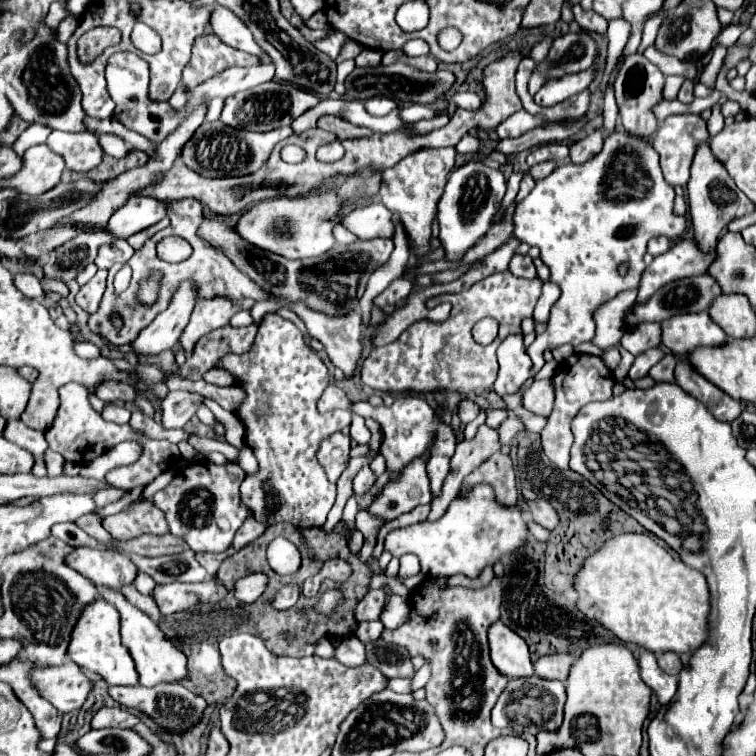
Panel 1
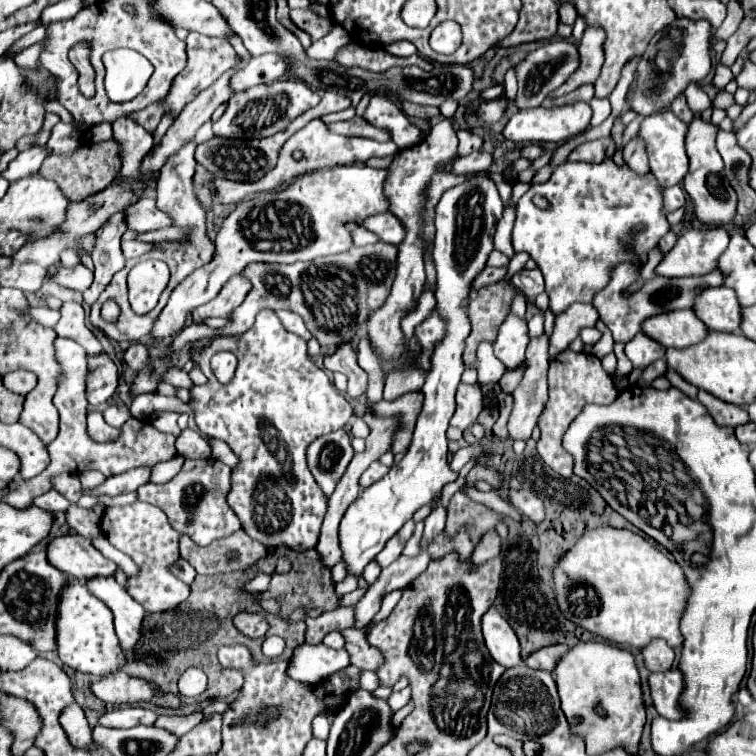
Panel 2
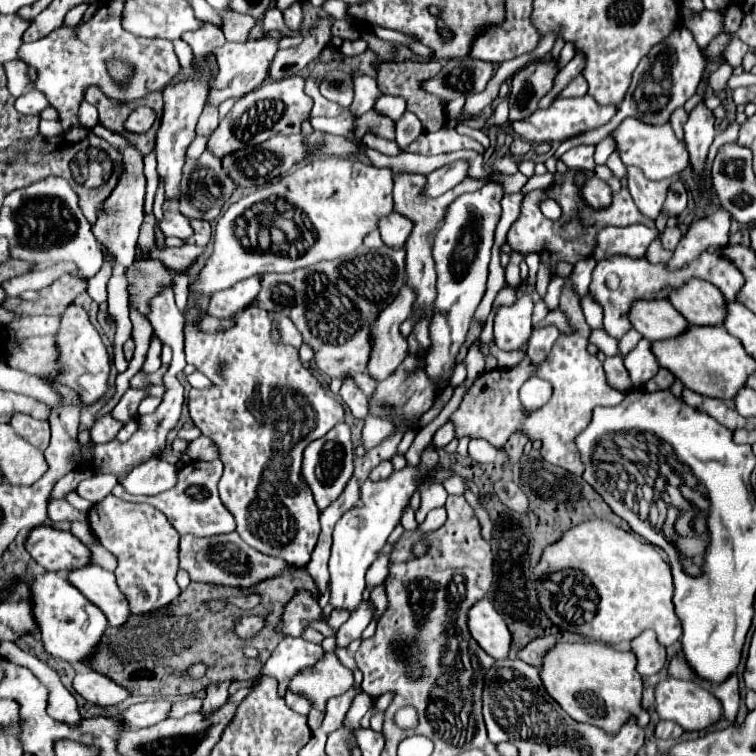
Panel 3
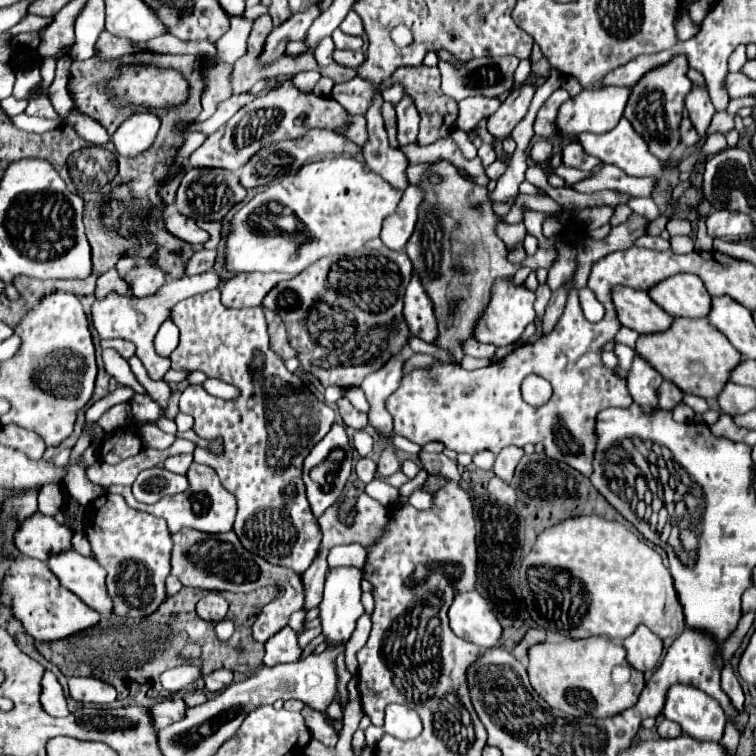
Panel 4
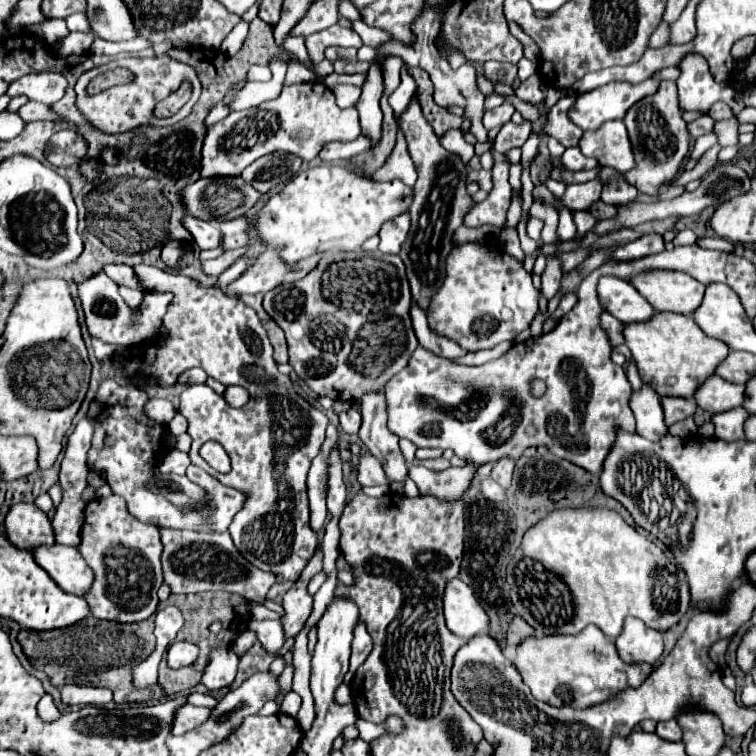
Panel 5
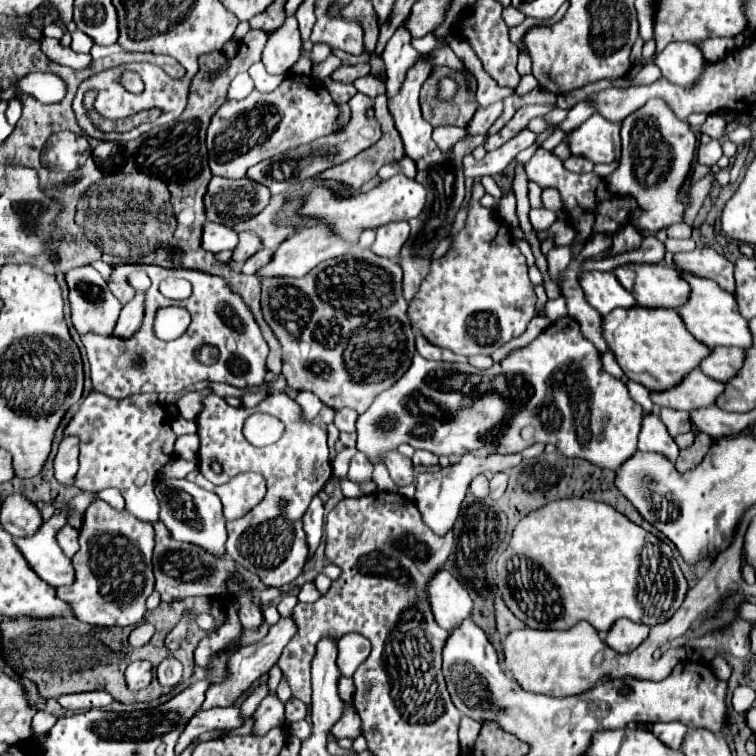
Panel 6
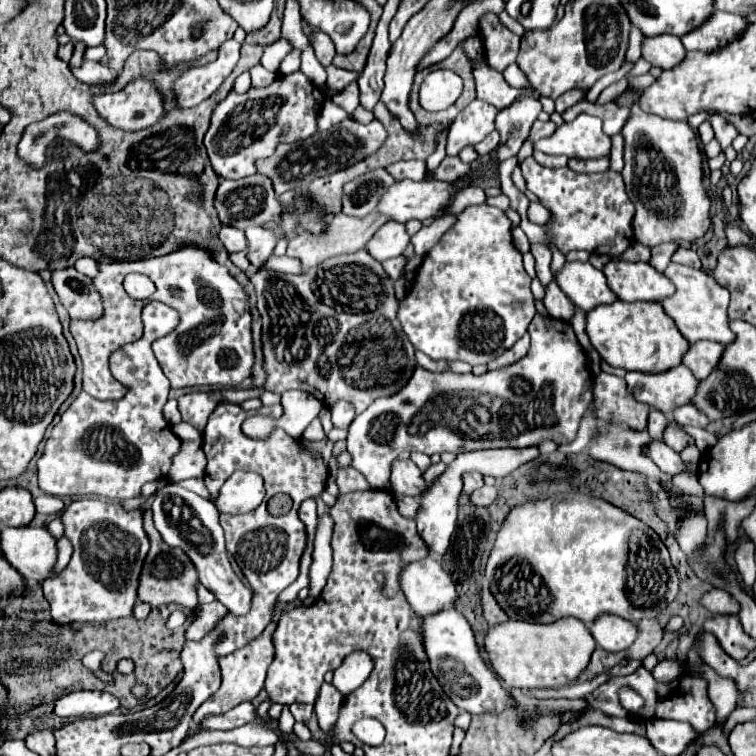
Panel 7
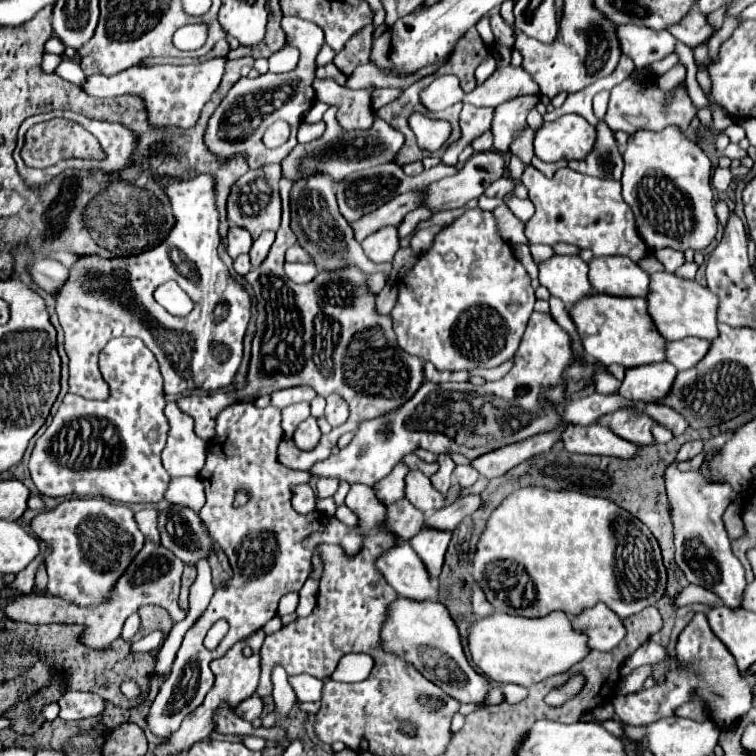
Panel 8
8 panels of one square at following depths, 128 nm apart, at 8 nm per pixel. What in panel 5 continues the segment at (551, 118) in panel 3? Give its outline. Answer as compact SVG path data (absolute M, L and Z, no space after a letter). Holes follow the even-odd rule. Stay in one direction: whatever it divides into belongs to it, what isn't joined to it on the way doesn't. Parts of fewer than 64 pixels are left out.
M656 80L640 84L610 82L586 94L580 94L570 110L570 120L582 130L598 130L608 120L624 118L626 110L640 98L654 94L658 88Z

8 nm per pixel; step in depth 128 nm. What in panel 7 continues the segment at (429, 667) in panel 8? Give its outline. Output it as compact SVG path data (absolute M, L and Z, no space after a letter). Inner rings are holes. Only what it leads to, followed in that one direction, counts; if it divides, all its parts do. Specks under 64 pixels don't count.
M446 608L434 616L422 618L422 636L434 676L460 710L466 710L470 714L500 714L512 706L518 706L512 694L502 688L494 670L488 668L480 656L472 626L456 608Z

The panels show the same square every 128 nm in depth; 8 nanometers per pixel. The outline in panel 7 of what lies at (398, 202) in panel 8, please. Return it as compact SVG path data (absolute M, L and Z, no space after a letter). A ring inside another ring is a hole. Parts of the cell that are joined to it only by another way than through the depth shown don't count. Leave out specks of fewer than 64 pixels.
M372 212L368 214L366 218L358 220L358 218L352 218L352 216L346 216L346 214L336 214L332 218L332 222L324 228L322 234L312 234L308 230L296 234L294 238L288 240L288 250L286 250L286 256L290 258L298 258L302 262L302 270L310 270L310 266L318 266L322 264L326 258L332 258L332 256L340 256L340 254L352 254L360 248L366 246L366 242L374 236L374 232L384 224L388 222L386 216L380 216L378 212Z

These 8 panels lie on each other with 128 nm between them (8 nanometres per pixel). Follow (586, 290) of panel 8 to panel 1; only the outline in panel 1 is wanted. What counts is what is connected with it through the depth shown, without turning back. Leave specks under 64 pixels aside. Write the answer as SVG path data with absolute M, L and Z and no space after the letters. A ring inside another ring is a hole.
M708 312L680 314L662 322L662 344L676 354L690 354L700 346L724 346L728 334L720 330Z

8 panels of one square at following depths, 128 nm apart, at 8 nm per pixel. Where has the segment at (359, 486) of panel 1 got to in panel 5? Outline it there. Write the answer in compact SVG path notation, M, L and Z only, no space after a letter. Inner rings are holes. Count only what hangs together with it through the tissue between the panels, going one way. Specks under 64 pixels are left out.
M384 390L364 394L362 398L362 428L358 432L362 444L376 456L390 480L406 480L406 460L398 448L398 436L386 426L386 398Z

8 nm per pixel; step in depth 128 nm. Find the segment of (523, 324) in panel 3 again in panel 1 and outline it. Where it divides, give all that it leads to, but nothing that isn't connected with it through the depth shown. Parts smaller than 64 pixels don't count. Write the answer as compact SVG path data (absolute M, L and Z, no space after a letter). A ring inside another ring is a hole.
M508 336L498 348L498 380L494 382L494 392L498 396L514 394L522 388L532 374L532 360L524 350L522 336Z

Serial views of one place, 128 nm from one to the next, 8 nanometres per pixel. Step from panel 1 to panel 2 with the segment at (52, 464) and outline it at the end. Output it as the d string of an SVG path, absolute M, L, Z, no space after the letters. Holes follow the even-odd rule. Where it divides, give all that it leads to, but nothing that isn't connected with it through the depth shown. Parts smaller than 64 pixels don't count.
M64 472L64 474L58 474L58 476L54 476L52 478L52 486L62 494L62 496L66 496L70 502L76 502L82 494L80 494L80 480L78 480L78 476L74 476L74 474L68 474L68 472Z

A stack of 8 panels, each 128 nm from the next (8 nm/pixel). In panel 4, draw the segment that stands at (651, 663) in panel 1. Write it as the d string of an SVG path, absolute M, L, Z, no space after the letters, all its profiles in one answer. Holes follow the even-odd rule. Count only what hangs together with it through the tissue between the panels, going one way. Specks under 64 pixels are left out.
M686 684L668 688L662 714L678 722L682 730L698 740L720 740L726 724L726 714L712 696Z

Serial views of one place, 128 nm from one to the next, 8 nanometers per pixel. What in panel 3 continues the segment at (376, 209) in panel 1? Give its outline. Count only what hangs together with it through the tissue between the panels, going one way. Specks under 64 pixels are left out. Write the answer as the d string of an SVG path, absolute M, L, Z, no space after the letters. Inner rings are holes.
M396 212L380 218L380 226L378 226L380 234L382 234L382 242L390 248L402 248L404 242L408 240L410 232L412 232L412 222Z

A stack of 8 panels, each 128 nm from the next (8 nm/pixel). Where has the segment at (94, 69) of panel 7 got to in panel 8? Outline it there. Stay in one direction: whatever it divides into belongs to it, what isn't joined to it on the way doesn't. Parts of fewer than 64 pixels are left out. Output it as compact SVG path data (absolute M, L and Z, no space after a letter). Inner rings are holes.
M222 56L222 58L210 58L204 62L186 64L186 66L184 64L182 66L132 66L116 76L110 76L108 80L104 80L102 74L86 76L84 88L88 88L88 92L96 92L96 90L112 92L112 96L120 96L124 92L138 94L146 102L152 126L174 124L178 128L192 128L198 120L200 110L218 88L226 62L228 58Z

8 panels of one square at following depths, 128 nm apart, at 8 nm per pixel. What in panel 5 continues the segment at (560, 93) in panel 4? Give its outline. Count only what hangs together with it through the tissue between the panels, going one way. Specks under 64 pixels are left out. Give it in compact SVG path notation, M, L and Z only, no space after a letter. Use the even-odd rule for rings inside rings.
M568 94L568 96L562 96L546 114L546 120L544 120L544 134L546 136L552 136L556 138L562 146L570 148L570 146L578 146L578 140L580 136L584 134L578 126L574 126L568 118L568 110L570 106L574 104L574 96Z

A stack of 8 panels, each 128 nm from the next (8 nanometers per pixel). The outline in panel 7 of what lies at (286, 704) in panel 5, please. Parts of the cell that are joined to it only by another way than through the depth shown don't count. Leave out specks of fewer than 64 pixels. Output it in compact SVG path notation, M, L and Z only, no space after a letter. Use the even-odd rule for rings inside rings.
M290 704L290 712L292 712L294 720L306 722L306 720L312 716L314 706L312 706L312 704Z

